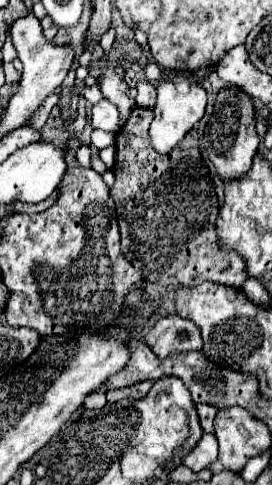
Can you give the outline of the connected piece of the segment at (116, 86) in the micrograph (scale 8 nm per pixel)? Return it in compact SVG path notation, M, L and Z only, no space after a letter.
M104 66L102 68L102 94L114 102L114 106L120 112L120 126L128 122L130 112L136 108L136 100L128 96L128 84L124 82L124 70L116 68L116 66Z

